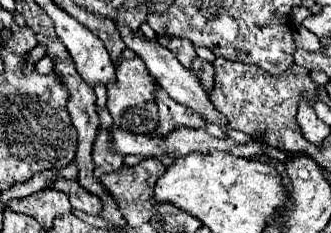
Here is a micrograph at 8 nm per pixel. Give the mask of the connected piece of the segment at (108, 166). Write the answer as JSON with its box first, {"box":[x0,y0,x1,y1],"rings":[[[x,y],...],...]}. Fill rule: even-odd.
{"box":[93,129,123,181],"rings":[[[99,129],[97,141],[93,145],[93,161],[95,161],[95,179],[101,181],[105,173],[111,173],[123,165],[123,157],[109,151],[109,137],[105,129]]]}

